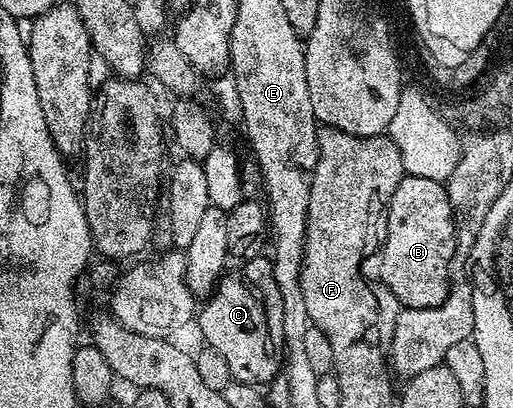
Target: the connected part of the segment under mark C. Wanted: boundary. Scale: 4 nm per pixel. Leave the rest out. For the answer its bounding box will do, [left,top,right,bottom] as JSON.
[196,254,284,385]

